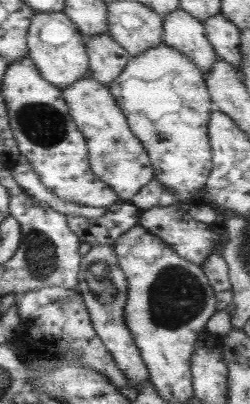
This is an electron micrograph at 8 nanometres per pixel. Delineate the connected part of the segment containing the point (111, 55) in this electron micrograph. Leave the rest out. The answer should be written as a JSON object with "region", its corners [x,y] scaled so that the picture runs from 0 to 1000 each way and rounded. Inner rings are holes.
{"region":[[[428,79],[356,89],[332,111],[352,141],[356,186],[400,208],[440,213],[516,151],[516,134]]]}

